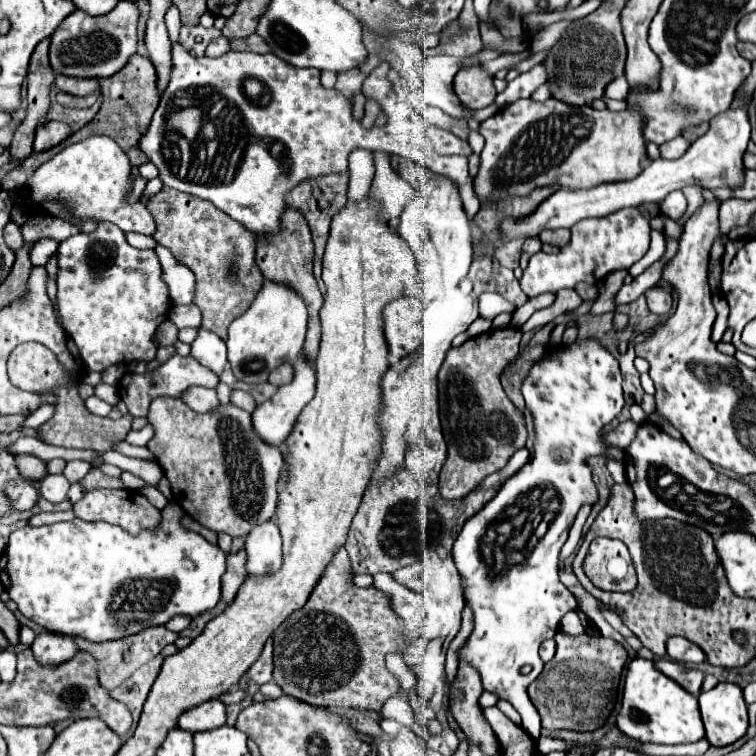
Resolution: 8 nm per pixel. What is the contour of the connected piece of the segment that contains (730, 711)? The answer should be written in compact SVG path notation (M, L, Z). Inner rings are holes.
M720 682L698 696L706 728L706 740L712 746L728 746L748 730L748 706L738 684Z

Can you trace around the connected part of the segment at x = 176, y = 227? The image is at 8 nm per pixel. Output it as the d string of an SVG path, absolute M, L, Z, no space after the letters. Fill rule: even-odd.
M166 186L148 200L148 212L158 224L154 240L166 246L196 276L194 304L202 310L202 326L226 340L230 322L248 310L264 284L254 260L258 246L256 234L228 218L226 212L216 210L212 202Z

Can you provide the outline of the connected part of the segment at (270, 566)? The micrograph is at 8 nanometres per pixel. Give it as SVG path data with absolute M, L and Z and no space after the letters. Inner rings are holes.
M276 522L258 524L246 536L246 572L248 576L264 576L282 566L282 538Z

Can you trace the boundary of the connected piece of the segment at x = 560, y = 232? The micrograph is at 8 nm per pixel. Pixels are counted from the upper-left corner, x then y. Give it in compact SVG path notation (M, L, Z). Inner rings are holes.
M556 228L556 230L542 230L540 240L554 244L554 246L564 246L570 240L570 230L566 228Z

